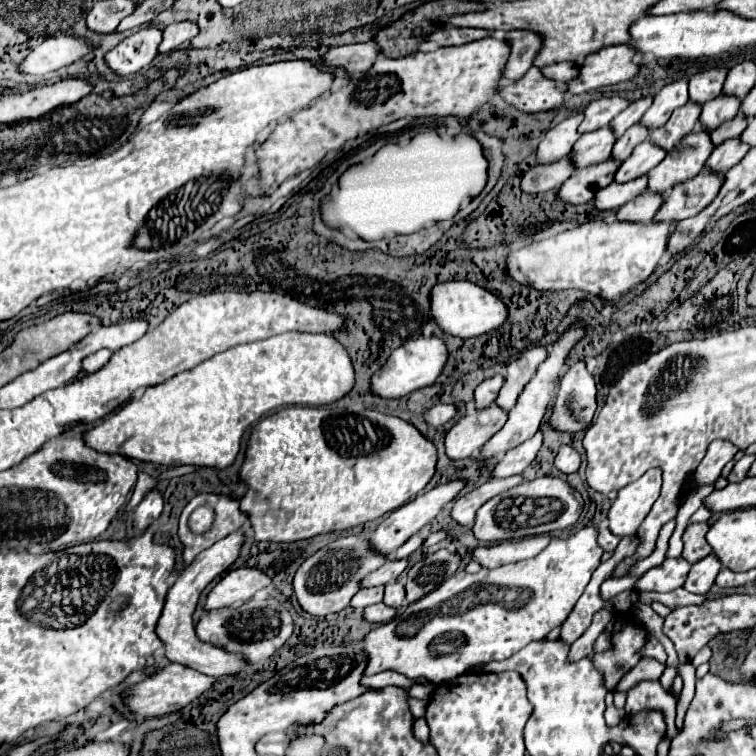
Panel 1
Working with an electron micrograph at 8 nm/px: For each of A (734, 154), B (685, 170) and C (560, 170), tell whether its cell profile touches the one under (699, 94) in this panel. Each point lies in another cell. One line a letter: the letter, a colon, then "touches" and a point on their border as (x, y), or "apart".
A: apart
B: apart
C: apart

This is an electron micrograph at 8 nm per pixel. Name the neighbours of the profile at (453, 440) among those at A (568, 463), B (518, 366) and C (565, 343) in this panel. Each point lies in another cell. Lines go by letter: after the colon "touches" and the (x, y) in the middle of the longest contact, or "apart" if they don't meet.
A: apart
B: touches (500, 407)
C: touches (496, 432)

